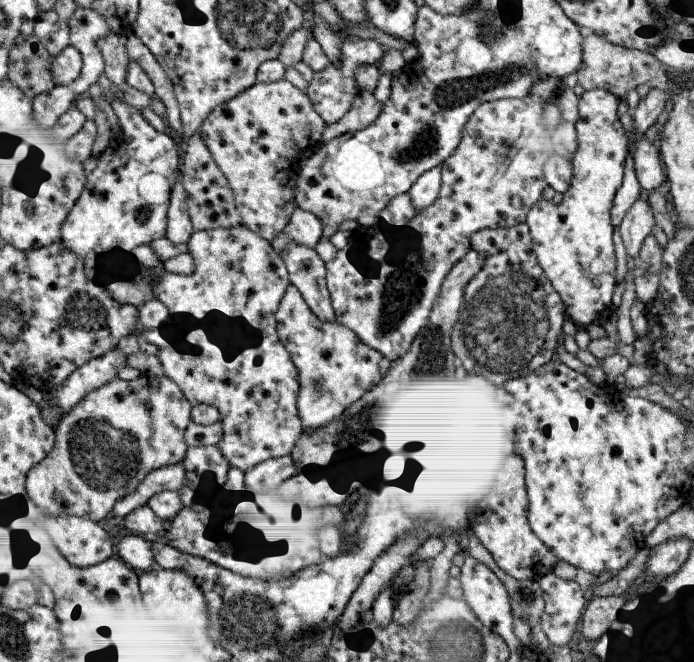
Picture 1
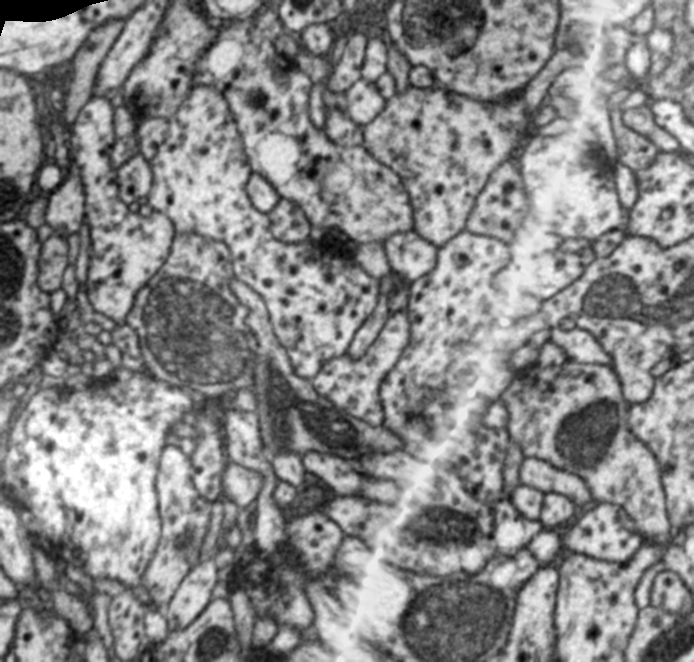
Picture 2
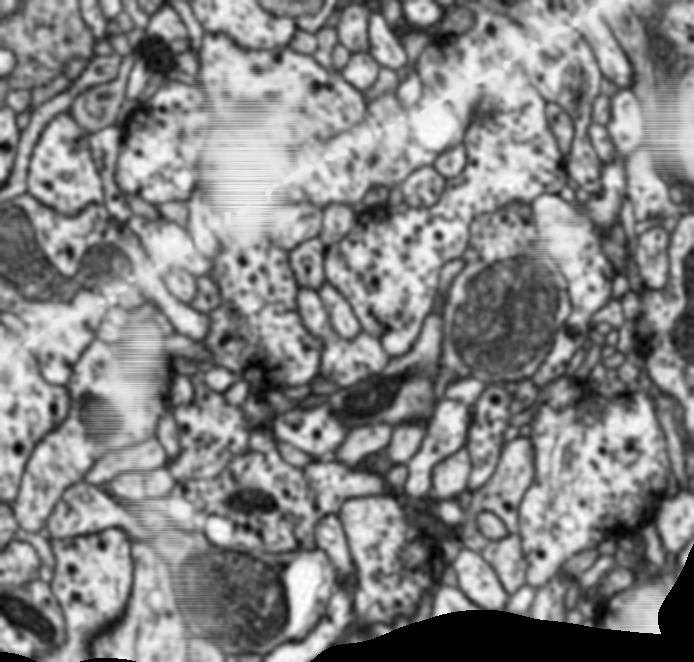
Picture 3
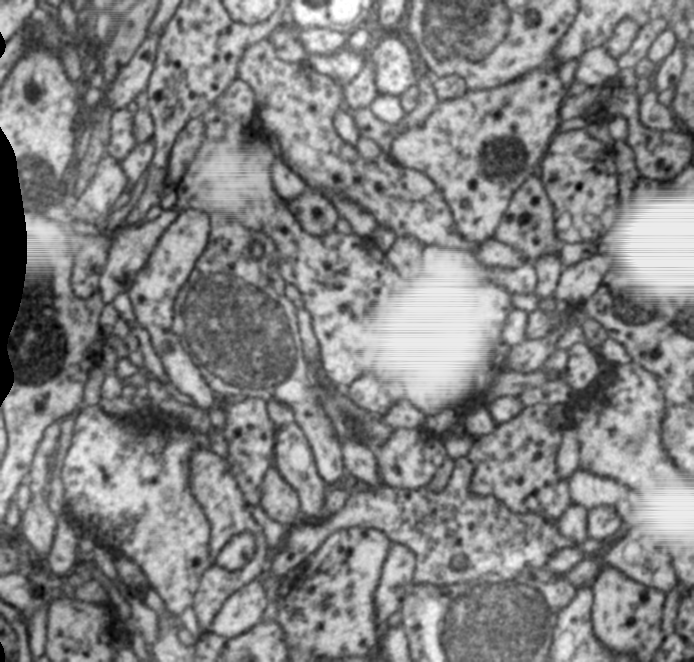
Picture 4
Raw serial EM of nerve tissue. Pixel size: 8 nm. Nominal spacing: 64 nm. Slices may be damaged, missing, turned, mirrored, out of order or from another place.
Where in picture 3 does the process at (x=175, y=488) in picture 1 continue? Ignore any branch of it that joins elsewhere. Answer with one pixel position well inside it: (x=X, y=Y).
(x=146, y=457)

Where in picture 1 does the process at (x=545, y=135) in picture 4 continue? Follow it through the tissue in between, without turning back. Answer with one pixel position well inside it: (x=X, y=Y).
(x=259, y=139)

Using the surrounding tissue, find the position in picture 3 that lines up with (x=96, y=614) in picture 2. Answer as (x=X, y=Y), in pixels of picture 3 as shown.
(x=587, y=590)

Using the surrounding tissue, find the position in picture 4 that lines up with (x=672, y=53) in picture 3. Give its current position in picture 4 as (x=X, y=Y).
(x=81, y=67)

